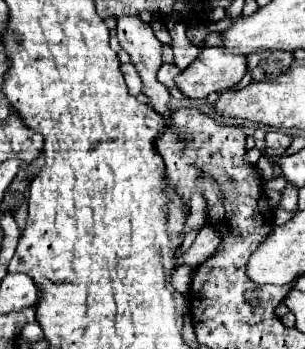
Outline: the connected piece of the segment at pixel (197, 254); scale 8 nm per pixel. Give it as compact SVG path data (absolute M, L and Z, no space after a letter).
M205 225L205 227L197 233L197 237L195 237L192 246L184 254L180 254L177 257L176 267L183 263L192 268L197 267L213 255L219 243L219 233L213 231L213 227Z

